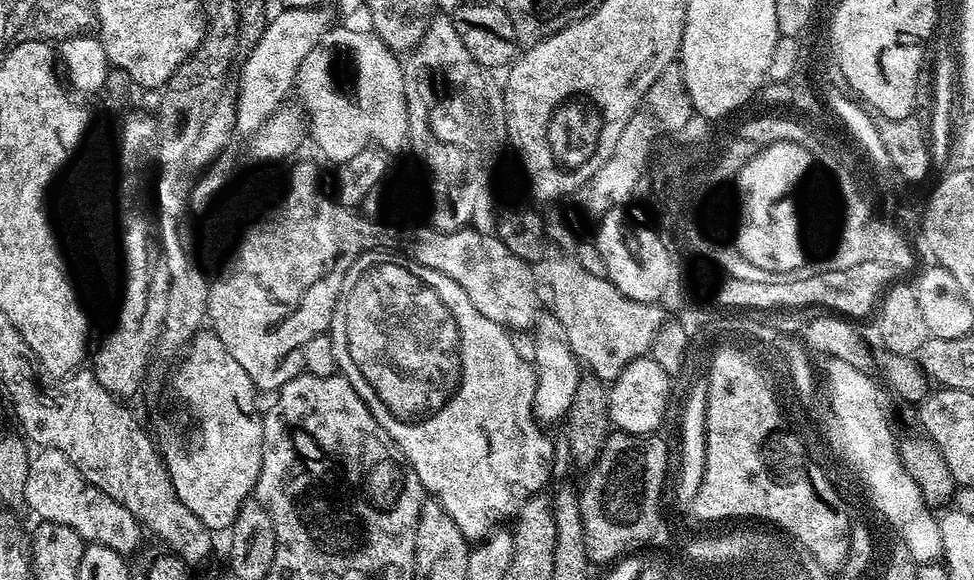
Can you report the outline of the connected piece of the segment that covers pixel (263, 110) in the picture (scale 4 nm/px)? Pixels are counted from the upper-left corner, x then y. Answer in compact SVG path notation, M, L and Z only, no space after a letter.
M284 8L276 17L273 15L267 21L265 32L244 56L240 90L234 94L237 133L259 132L261 126L289 99L288 91L293 91L303 59L314 50L334 24L334 19L326 8Z

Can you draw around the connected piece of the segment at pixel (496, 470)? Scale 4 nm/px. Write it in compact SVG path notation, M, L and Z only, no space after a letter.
M460 285L456 296L460 296L460 302L450 306L450 318L456 318L456 332L462 332L464 358L468 360L458 396L446 402L446 412L430 412L422 426L402 422L398 416L386 416L392 422L380 425L418 474L425 493L439 501L468 541L479 542L497 531L507 516L515 517L531 496L539 496L547 489L544 487L552 476L552 444L535 414L535 367L522 361L514 350L509 329L480 314Z

